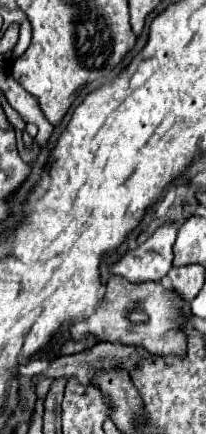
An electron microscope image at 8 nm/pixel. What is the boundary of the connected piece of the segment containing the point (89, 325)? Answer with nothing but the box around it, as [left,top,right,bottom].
[70,275,186,355]

